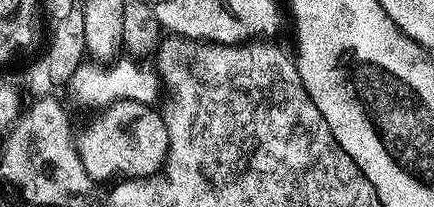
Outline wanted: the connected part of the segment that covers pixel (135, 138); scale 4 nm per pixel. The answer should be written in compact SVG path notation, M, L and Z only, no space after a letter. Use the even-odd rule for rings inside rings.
M120 100L96 116L99 117L82 136L80 133L76 141L83 170L87 170L94 182L113 182L118 178L142 180L165 167L165 159L169 153L169 135L164 115L156 107Z

